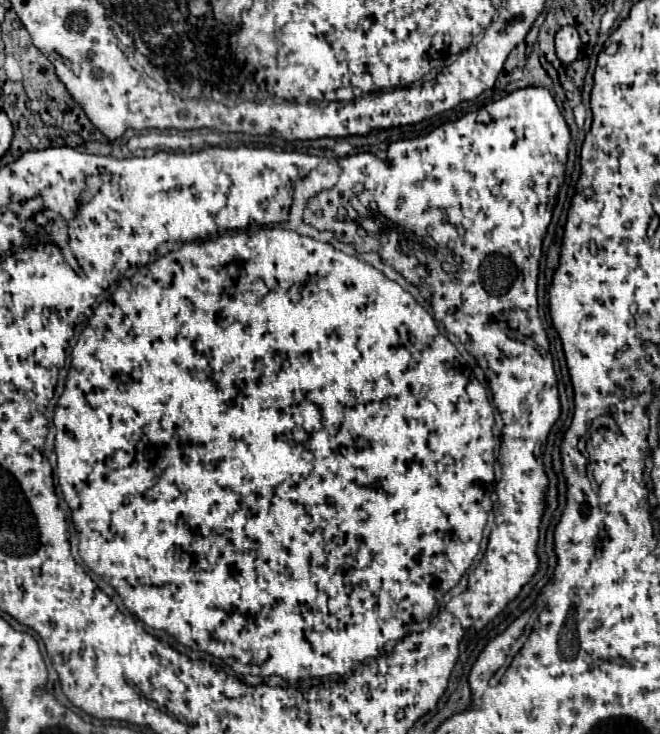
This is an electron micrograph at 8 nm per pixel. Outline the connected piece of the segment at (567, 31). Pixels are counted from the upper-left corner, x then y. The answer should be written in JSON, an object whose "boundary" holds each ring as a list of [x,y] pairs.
{"boundary":[[[562,26],[556,32],[556,56],[568,64],[572,60],[576,60],[580,50],[580,36],[578,30],[574,26]]]}

